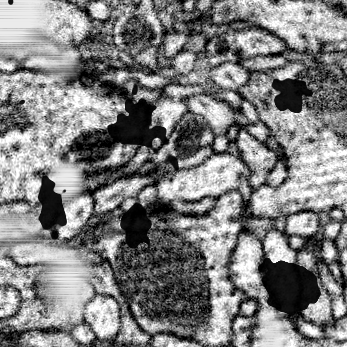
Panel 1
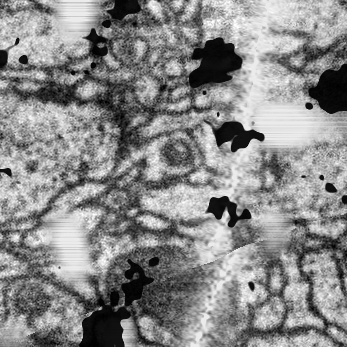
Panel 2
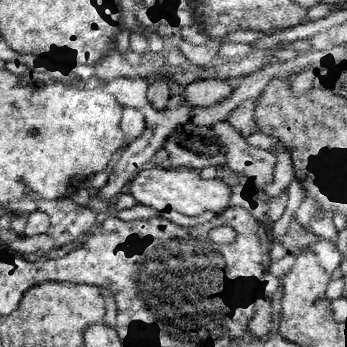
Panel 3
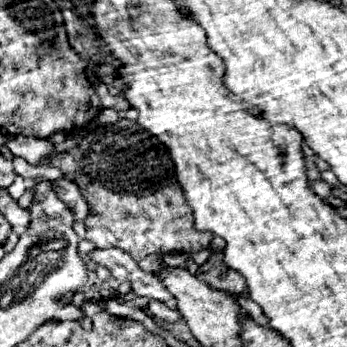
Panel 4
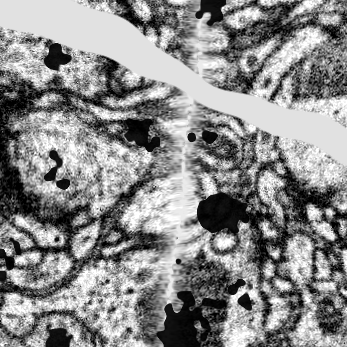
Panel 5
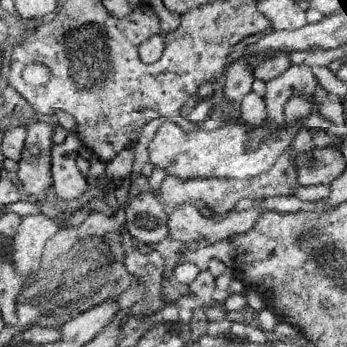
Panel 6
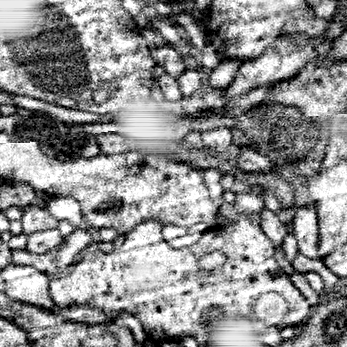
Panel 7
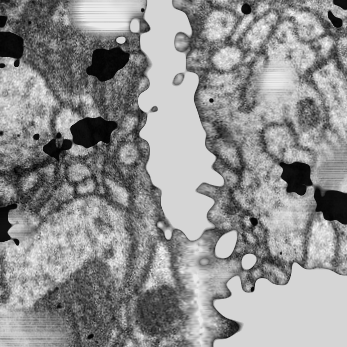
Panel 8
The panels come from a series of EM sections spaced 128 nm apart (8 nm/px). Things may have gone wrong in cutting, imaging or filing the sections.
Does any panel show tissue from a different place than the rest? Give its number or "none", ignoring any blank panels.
4

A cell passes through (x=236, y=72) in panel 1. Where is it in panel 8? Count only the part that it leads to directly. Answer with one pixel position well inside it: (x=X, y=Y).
(x=75, y=172)

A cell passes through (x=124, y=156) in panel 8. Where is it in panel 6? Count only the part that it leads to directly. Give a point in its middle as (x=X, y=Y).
(x=187, y=225)

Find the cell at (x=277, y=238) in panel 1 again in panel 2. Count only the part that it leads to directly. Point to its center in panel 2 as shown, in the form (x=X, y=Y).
(x=299, y=316)

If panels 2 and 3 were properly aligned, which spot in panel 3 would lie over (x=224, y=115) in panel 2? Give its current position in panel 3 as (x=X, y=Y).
(x=232, y=105)

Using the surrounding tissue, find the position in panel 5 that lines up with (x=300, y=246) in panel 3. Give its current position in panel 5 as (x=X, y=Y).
(x=290, y=249)

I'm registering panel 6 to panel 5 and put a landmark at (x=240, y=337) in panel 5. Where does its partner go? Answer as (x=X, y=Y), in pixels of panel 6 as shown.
(x=44, y=54)

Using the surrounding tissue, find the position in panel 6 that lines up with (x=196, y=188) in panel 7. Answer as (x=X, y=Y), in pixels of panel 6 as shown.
(x=171, y=162)

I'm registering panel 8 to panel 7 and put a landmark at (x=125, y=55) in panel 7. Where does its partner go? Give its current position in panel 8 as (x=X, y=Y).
(x=64, y=236)

